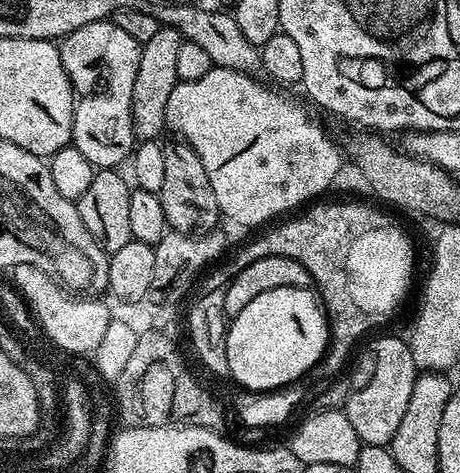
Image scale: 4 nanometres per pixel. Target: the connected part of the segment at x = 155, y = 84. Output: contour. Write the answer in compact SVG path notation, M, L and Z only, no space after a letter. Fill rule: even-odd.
M159 25L152 40L141 45L140 64L136 68L136 84L132 84L132 128L138 142L153 142L161 139L162 130L167 129L166 113L168 96L176 88L176 63L180 44L184 41L179 30L171 26Z

